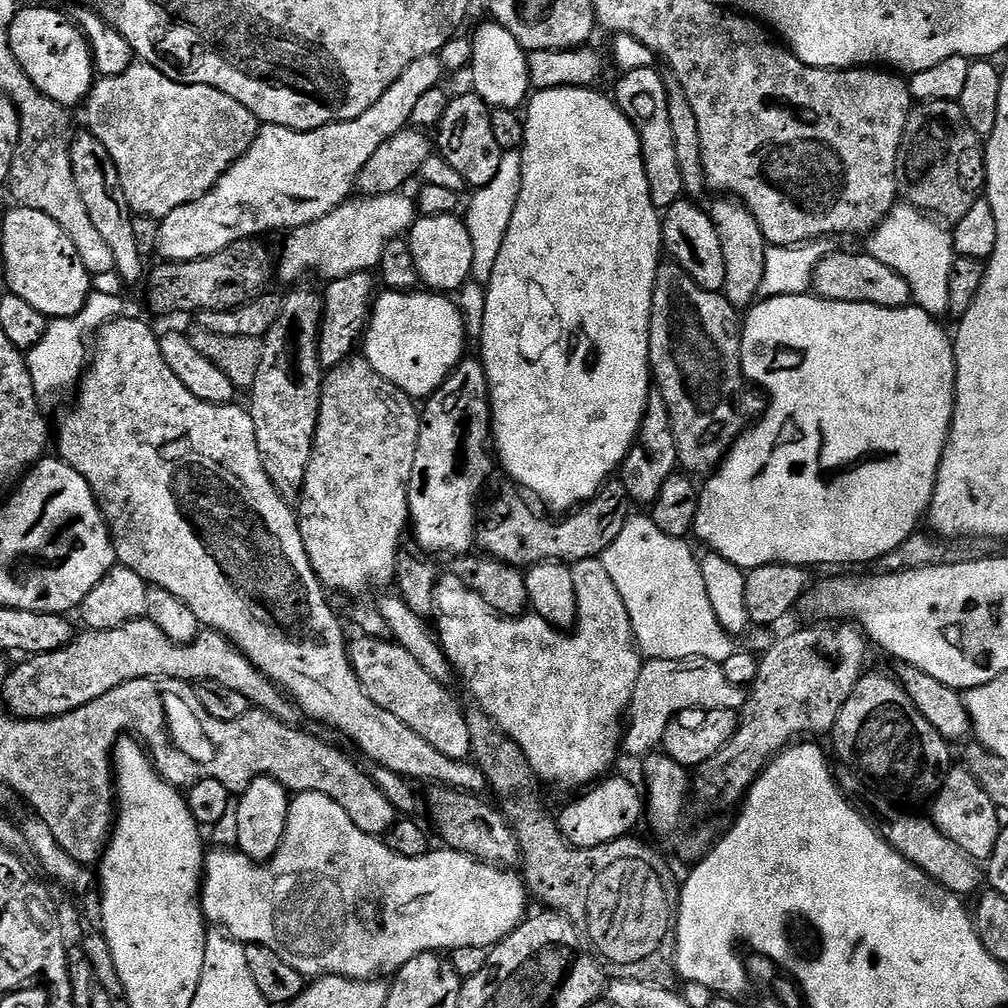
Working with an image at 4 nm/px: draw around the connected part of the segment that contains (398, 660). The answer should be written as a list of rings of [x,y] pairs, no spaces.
[[[373,638],[352,640],[350,655],[352,668],[356,671],[358,682],[362,682],[362,690],[370,694],[370,698],[382,710],[390,710],[398,722],[406,722],[414,734],[419,734],[439,750],[446,758],[467,760],[471,757],[470,726],[466,726],[465,709],[413,658],[402,645],[393,641],[382,641]]]

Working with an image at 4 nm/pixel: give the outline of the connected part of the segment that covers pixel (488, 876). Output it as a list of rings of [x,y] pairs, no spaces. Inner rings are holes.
[[[298,792],[291,797],[288,805],[286,834],[271,860],[261,863],[261,861],[243,856],[238,850],[212,851],[207,853],[204,861],[202,891],[200,893],[200,907],[204,909],[205,921],[209,925],[223,930],[232,939],[239,940],[245,946],[261,944],[274,950],[274,954],[278,954],[278,958],[282,958],[282,962],[294,966],[294,970],[298,970],[298,974],[302,974],[305,978],[345,976],[351,980],[371,980],[384,974],[380,972],[395,973],[403,964],[410,962],[410,958],[423,952],[448,954],[453,948],[466,946],[491,949],[507,938],[509,934],[515,932],[516,927],[525,920],[530,912],[528,909],[530,893],[523,879],[517,873],[516,876],[512,873],[515,871],[504,866],[486,864],[464,852],[451,850],[443,850],[444,852],[429,850],[422,858],[402,858],[402,854],[394,854],[394,850],[390,850],[381,837],[371,836],[358,830],[358,826],[354,826],[354,822],[350,822],[350,814],[346,814],[346,810],[342,810],[342,806],[338,806],[338,802],[326,798],[326,794],[318,794],[317,792]]]

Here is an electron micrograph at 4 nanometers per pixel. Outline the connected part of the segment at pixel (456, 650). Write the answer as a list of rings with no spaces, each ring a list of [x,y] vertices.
[[[603,559],[583,560],[571,565],[571,570],[574,574],[574,590],[578,590],[578,602],[580,603],[580,618],[576,621],[575,630],[567,632],[553,628],[541,616],[535,614],[525,614],[515,618],[503,615],[489,601],[481,598],[479,591],[473,590],[467,583],[464,585],[462,581],[448,576],[445,580],[443,577],[439,581],[436,589],[436,612],[438,617],[440,616],[438,639],[440,645],[444,647],[444,652],[448,655],[448,661],[452,663],[455,675],[464,679],[469,694],[476,699],[473,700],[475,707],[490,714],[490,718],[494,718],[498,727],[507,736],[514,738],[514,742],[518,742],[522,754],[526,754],[530,766],[541,781],[549,780],[552,784],[584,784],[582,786],[588,786],[599,781],[609,771],[607,768],[616,760],[616,748],[618,752],[622,744],[622,721],[625,719],[628,704],[632,701],[634,686],[638,682],[642,657],[639,648],[636,647],[636,640],[632,637],[630,614],[626,612],[626,602],[622,602],[622,594],[618,592],[618,586],[614,586],[610,574],[606,574]]]

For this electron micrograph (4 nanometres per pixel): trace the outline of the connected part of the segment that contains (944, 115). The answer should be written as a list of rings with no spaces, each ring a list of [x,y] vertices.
[[[943,100],[920,104],[906,122],[902,148],[903,151],[896,163],[898,192],[908,204],[919,209],[921,213],[939,218],[941,221],[955,222],[970,211],[970,206],[974,206],[976,200],[981,199],[986,188],[985,145],[982,143],[982,138],[974,134],[974,130],[970,130],[970,122],[966,122],[966,114],[962,114],[957,101]]]

